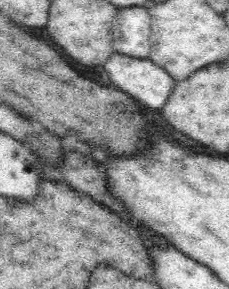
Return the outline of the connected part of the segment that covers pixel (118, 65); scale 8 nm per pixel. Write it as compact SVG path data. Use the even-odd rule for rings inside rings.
M118 52L103 64L111 84L134 97L147 110L160 110L168 100L175 80L149 58L132 58Z

